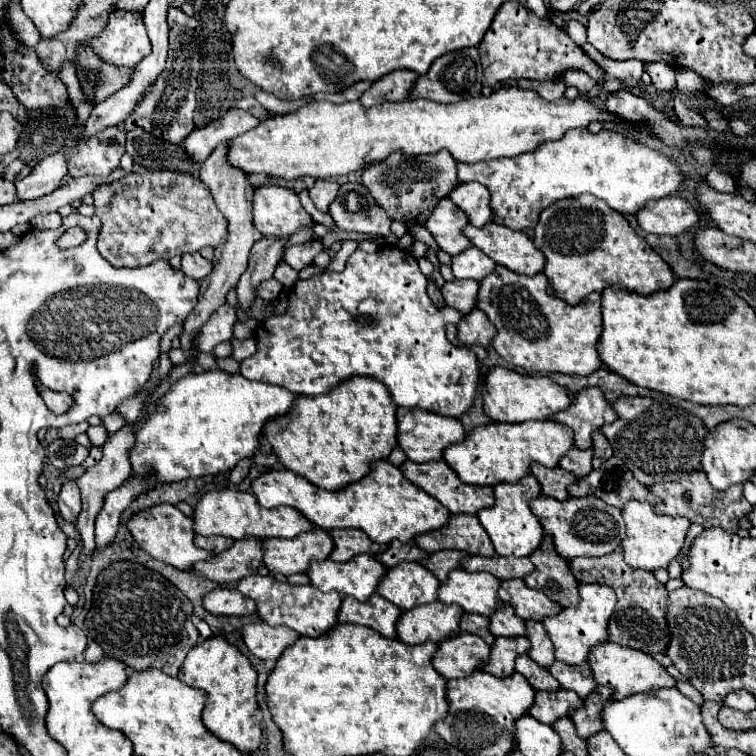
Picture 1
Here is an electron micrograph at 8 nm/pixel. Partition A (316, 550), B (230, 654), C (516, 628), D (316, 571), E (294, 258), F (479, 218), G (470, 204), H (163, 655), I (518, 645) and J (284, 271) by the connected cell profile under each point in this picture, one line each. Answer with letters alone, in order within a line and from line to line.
A
B
C
D
E
F G
H
I
J

